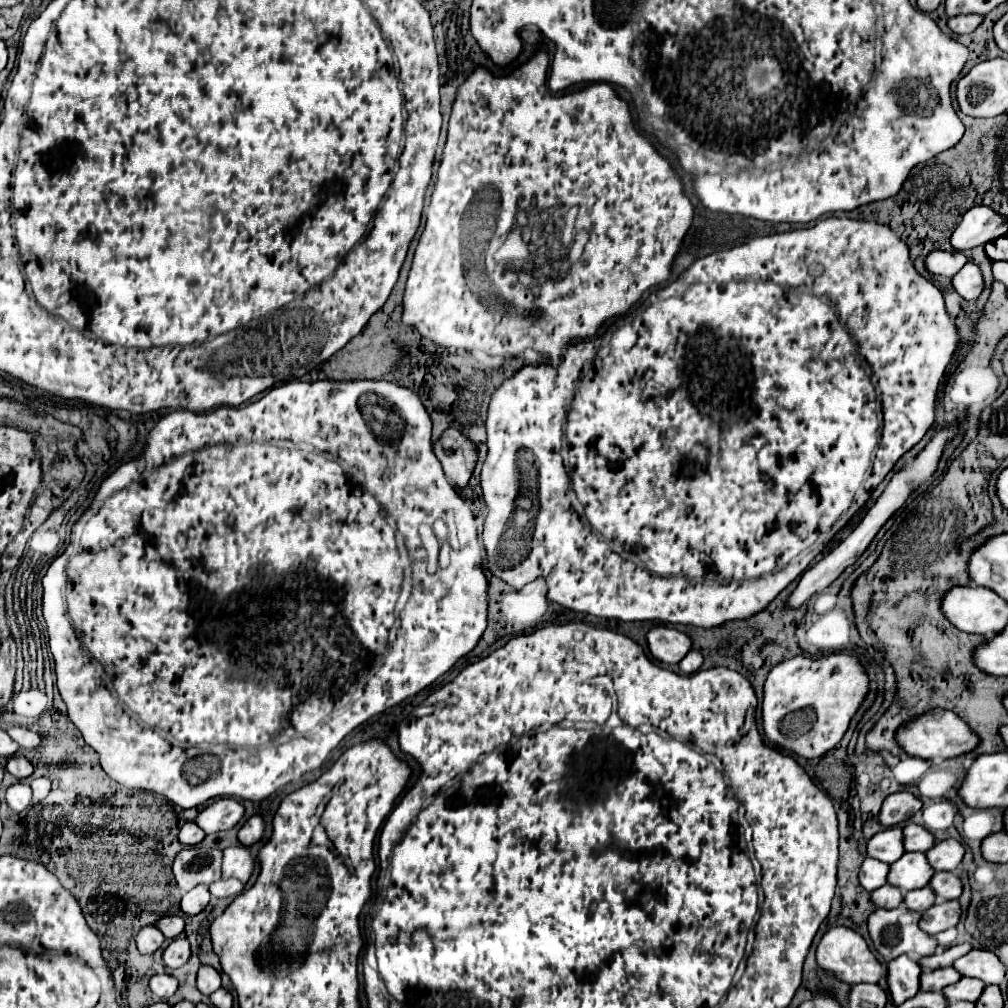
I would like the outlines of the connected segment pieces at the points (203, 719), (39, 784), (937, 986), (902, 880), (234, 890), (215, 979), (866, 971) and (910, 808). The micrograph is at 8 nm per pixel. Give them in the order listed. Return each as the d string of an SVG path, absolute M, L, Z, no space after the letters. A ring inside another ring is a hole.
M290 381L290 383L284 383L284 385L280 385L280 387L274 387L274 389L270 389L270 391L268 391L268 393L266 393L266 395L264 395L264 397L262 397L262 399L258 399L258 401L252 401L252 403L248 403L248 405L242 405L242 407L220 407L220 409L214 409L214 411L208 411L208 413L192 413L192 411L172 411L172 413L168 413L168 415L166 415L166 417L164 417L164 419L160 419L160 421L158 421L158 423L156 423L156 427L154 427L154 429L152 429L152 431L150 431L150 433L148 433L148 437L146 437L146 445L144 445L144 451L142 451L142 453L140 453L140 455L138 455L138 457L136 457L136 459L132 459L132 461L128 461L128 463L124 463L124 465L120 465L120 467L118 467L118 469L116 469L116 477L118 477L118 473L122 473L122 477L118 477L118 479L116 479L116 489L112 489L112 491L108 491L108 489L106 489L106 487L104 487L104 489L102 489L102 487L100 487L100 493L96 493L96 497L94 497L94 499L100 499L100 503L98 503L98 502L96 502L96 501L95 501L95 500L94 500L94 499L93 499L93 501L92 501L92 503L91 503L91 505L93 505L93 506L92 506L92 507L91 507L91 508L89 508L89 509L88 509L88 510L87 510L87 511L86 511L86 512L85 512L85 513L84 513L84 514L83 514L83 515L82 515L82 516L81 516L81 517L80 517L80 519L79 519L79 520L78 520L78 521L77 521L77 522L76 522L76 523L75 523L75 525L74 525L74 526L73 526L73 528L72 528L72 533L71 533L71 537L70 537L70 542L69 542L69 545L68 545L68 548L67 548L67 549L66 549L66 550L65 550L65 551L64 551L64 552L63 552L63 553L62 553L62 554L61 554L61 555L60 555L60 556L62 556L62 557L59 557L59 556L58 556L58 559L54 559L54 561L52 561L52 563L50 563L50 567L48 567L48 571L46 571L46 575L44 575L44 577L42 577L42 587L44 587L44 593L46 593L46 595L42 595L42 613L44 613L44 619L46 619L46 627L48 627L48 639L50 639L50 641L48 641L48 643L50 643L50 651L52 651L52 657L54 657L54 663L56 663L56 665L54 665L54 667L56 667L56 687L58 687L58 691L60 691L60 697L62 697L62 701L64 701L64 703L66 703L66 707L68 707L68 717L70 717L70 721L72 721L72 723L74 723L74 725L76 725L76 727L78 727L78 731L80 731L80 733L82 733L82 737L84 737L84 741L86 741L86 743L88 743L88 745L90 745L90 747L92 747L92 749L94 749L94 751L96 751L96 753L98 753L98 755L100 755L100 765L102 765L102 769L104 769L104 771L106 771L106 773L108 773L108 777L110 777L110 779L114 779L114 781L116 781L116 783L120 783L120 785L124 785L124 787L130 787L130 789L144 789L144 791L152 791L152 793L158 793L158 795L162 795L162 797L166 797L166 799L168 799L168 801L172 801L172 803L174 803L174 805L178 805L178 807L184 807L184 809L192 809L192 807L198 807L198 805L202 805L202 803L206 803L206 801L210 801L210 799L214 799L214 797L238 797L238 799L248 799L248 801L262 801L262 799L266 799L266 797L270 797L270 795L272 795L272 793L274 793L274 791L278 791L278 789L280 789L280 787L284 787L284 785L286 785L286 783L290 783L290 781L298 781L298 779L300 779L300 777L302 777L302 775L304 775L304 773L308 773L308 771L314 771L314 769L318 769L318 767L320 767L320 765L322 765L322 763L324 763L324 761L326 761L326 757L328 757L328 755L330 755L330 751L332 751L332 749L334 749L334 747L336 747L336 745L338 745L338 743L340 743L340 741L342 741L342 739L344 739L344 737L346 737L346 735L348 735L348 733L350 733L350 731L352 731L352 729L356 729L356 727L358 727L358 725L362 725L362 723L364 723L364 721L368 721L368 719L370 719L370 717L374 717L374 715L378 715L378 713L382 713L382 711L386 711L386 709L388 709L388 707L392 707L392 705L398 705L398 703L400 703L400 701L404 701L404 699L406 699L406 697L412 697L412 695L416 695L416 693L418 693L418 691L422 691L422 689L424 689L424 687L428 687L428 685L430 685L430 683L434 683L434 681L436 681L436 679L438 679L438 677L440 677L440 675L444 675L444 673L446 673L446 671L448 671L448 669L450 669L450 667L452 667L452 665L454 665L454 663L456 663L456 661L458 661L458 659L460 659L460 657L464 657L464 655L466 655L466 653L470 653L470 651L472 651L472 649L474 649L474 647L476 647L476 643L478 643L478 639L480 639L480 637L482 637L482 633L484 633L484 629L486 629L486 619L488 619L488 581L486 581L486 575L484 575L484 569L482 569L482 555L480 555L480 545L478 545L478 535L476 535L476 521L474 521L474 513L472 513L472 509L470 509L470 505L468 505L468 503L466 503L466 501L464 501L464 499L462 499L462 495L460 495L460 493L458 493L458 489L456 489L456 487L454 487L454 485L452 485L452 483L450 483L450 481L448 481L448 479L446 479L446 475L444 475L444 471L442 471L442 465L440 465L440 461L438 461L438 459L436 459L436 455L434 455L434 453L432 453L432 439L430 439L430 431L432 431L432 419L430 419L430 415L428 415L428 411L426 411L426 407L424 407L424 403L422 403L422 401L420 401L420 397L418 397L418 395L416 395L416 393L414 393L414 391L410 391L410 389L406 389L406 387L400 387L400 385L396 385L396 383L390 383L390 381ZM360 401L362 401L362 403L364 403L364 405L366 405L366 407L382 407L382 409L384 409L384 411L386 411L386 417L384 417L384 413L382 413L382 427L380 427L380 425L378 425L378 427L374 427L374 425L366 425L366 417L362 417L362 413L360 413L360 407L358 407L358 403L360 403ZM238 423L254 423L254 439L258 439L258 441L252 441L252 443L246 443L246 445L238 445ZM384 507L386 507L386 511L390 511L390 515L392 515L392 517L394 517L394 519L396 519L396 523L398 523L398 528L397 528L397 526L396 526L396 524L393 524L393 523L392 523L392 520L391 520L391 518L390 518L390 517L389 517L389 516L388 516L388 515L387 515L387 514L386 514L386 511L384 511ZM452 507L454 507L454 521L456 521L456 525L458 525L458 541L460 541L460 551L452 551L452 559L450 559L450 567L448 567L448 569L438 569L438 571L436 571L436 575L428 575L428 573L426 573L426 561L428 561L428 557L426 557L426 549L424 549L424 547L422 547L422 541L420 541L420 535L418 535L418 525L420 525L420 523L428 523L428 525L432 525L432 523L434 523L434 521L436 521L436 519L444 519L444 517L446 517L446 511L450 511L450 509L452 509ZM408 553L410 553L410 559L412 559L412 571L414 571L414 591L412 591L412 595L410 595L410 599L408 599L408 603L406 603L406 607L404 607L404 611L402 611L402 627L400 627L400 631L398 631L398 639L396 639L396 641L394 641L394 645L392 645L392 647L390 647L390 649L388 649L388 657L386 657L386 650L387 650L387 648L388 648L388 647L389 647L389 646L390 646L390 645L391 645L391 641L390 641L390 631L391 631L391 630L390 630L390 629L392 629L392 625L394 625L394 623L395 623L395 621L396 621L396 618L394 618L394 605L396 605L396 601L398 601L398 595L400 595L400 589L402 589L402 581L404 581L404 573L405 573L405 571L407 571L407 570L409 570L409 569L411 569L411 561L410 561L410 559L409 559L409 554L408 554ZM424 587L432 587L432 593L430 593L430 595L424 595ZM384 657L386 657L386 663L384 663L384 667L382 667L382 669L380 669L380 671L378 671L378 677L372 677L372 679L370 679L370 681L368 681L368 685L366 685L366 689L364 689L364 695L362 695L362 691L358 691L358 689L356 689L356 685L358 685L358 683L362 683L362 681L364 681L364 679L366 679L366 671L370 671L370 667L374 667L374 665L376 665L376 659L384 659ZM108 685L112 685L112 687L114 687L114 691L116 691L116 693L118 693L118 699L116 699L116 697L114 697L114 695L112 695L112 693L110 693L110 691L108 691ZM264 689L270 689L270 691L266 691L266 693L268 693L268 697L264 697L264 695L262 695L262 693L264 693ZM252 693L260 693L260 701L258 701L258 703L256 703L256 701L242 701L242 695L244 695L244 697L250 697L250 695L252 695ZM120 701L122 701L122 703L124 703L124 705L126 705L126 707L128 707L128 709L130 709L130 711L132 711L132 713L134 713L134 717L132 717L132 715L126 715L126 713L124 713L124 709L122 709L122 705L120 705ZM202 745L204 745L204 747L206 747L206 745L208 745L208 749L210 749L210 747L216 747L216 745L218 745L218 747L226 747L226 749L228 749L228 751L230 751L230 753L232 753L232 755L230 755L230 757L226 757L226 755L206 755L206 749L202 749ZM196 765L202 765L202 767L204 767L204 765L206 765L206 767L208 767L208 765L210 765L210 767L212 767L212 765L214 765L214 769L218 769L218 771L204 771L204 775L202 775L202 773L196 773L196 771L190 771L190 769L192 769L192 767L194 767L194 769L196 769Z
M36 777L30 781L30 787L34 791L34 799L32 803L40 803L48 793L50 793L50 779L46 777Z
M954 967L924 971L922 979L920 979L920 989L922 991L942 991L942 987L958 983L960 979L962 979L962 975Z
M906 853L902 859L890 865L888 883L908 893L912 889L926 887L932 875L934 875L934 869L930 867L924 853Z
M218 879L208 889L210 889L212 897L236 897L242 893L244 883L238 879Z
M200 965L198 969L198 989L202 995L210 995L216 989L220 989L222 985L222 977L220 971L214 969L212 965Z
M832 927L822 937L818 951L816 951L816 957L818 957L818 965L822 969L832 971L836 979L846 981L846 983L878 983L880 977L884 975L880 961L872 955L866 941L856 931L846 929L846 927Z
M910 791L892 793L886 797L882 811L880 811L880 823L884 827L894 827L906 819L910 819L916 811L922 809L922 801L912 795Z

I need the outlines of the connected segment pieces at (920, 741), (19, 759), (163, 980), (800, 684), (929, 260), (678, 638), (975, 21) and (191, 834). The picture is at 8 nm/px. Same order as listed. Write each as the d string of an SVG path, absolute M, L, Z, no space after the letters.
M932 709L930 713L914 719L912 723L908 723L906 727L902 727L896 733L896 739L908 755L920 757L926 761L962 757L962 755L974 751L974 747L978 747L978 737L974 735L974 731L970 731L970 727L962 719L958 719L958 715L954 715L954 711L944 711L944 709Z
M16 755L16 757L10 757L8 763L6 763L6 771L10 775L14 775L16 779L28 779L34 771L30 759L26 759L24 755Z
M158 973L150 979L150 989L158 999L168 999L176 993L178 981L176 981L176 977L172 977L168 973Z
M830 653L818 659L796 655L780 661L770 669L764 683L764 733L774 745L806 759L822 757L840 743L868 691L870 679L866 669L852 653Z
M932 251L926 257L926 267L934 275L944 275L944 277L954 277L964 265L966 265L966 255L964 253L948 253L948 251Z
M654 627L648 633L648 647L652 657L666 665L674 665L686 657L686 653L692 649L692 641L678 629Z
M958 15L958 17L950 17L948 25L954 33L972 33L980 23L982 23L984 15Z
M186 823L182 829L180 829L180 835L178 835L178 839L180 839L180 843L184 843L184 845L198 845L202 839L204 839L204 831L196 825L196 823Z

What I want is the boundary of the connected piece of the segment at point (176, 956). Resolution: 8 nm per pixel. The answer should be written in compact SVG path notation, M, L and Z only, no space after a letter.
M176 937L164 949L164 961L168 967L180 967L190 959L190 943L184 937Z

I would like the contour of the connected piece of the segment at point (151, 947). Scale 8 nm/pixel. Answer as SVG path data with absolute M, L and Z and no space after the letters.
M146 925L138 931L136 935L136 943L138 943L138 951L140 953L156 953L162 945L164 945L164 935L162 931L158 931L156 925Z

